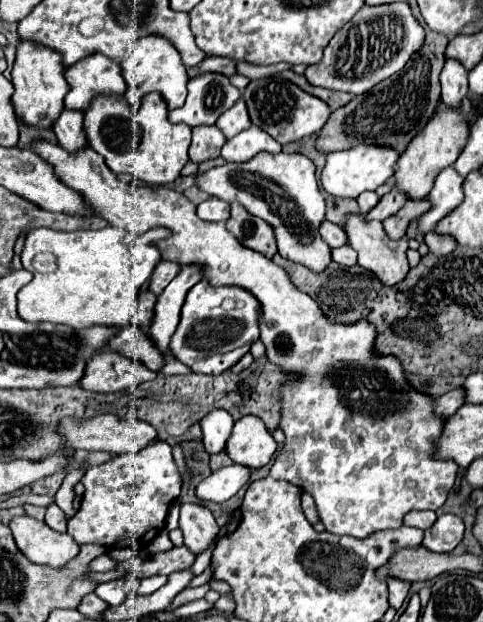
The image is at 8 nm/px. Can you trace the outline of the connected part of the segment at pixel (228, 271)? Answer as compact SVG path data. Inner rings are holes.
M38 141L38 143L34 143L34 153L40 155L44 161L52 163L52 165L56 167L56 169L54 169L56 175L58 175L68 187L72 187L72 189L76 189L78 193L82 193L84 199L90 203L90 207L94 207L96 213L98 213L100 217L104 217L112 227L120 227L120 229L124 229L124 231L128 231L128 233L132 233L132 235L142 235L144 231L154 229L154 227L170 229L172 235L170 235L168 239L162 239L162 241L158 243L158 249L160 249L162 259L174 261L174 263L178 263L178 265L196 265L196 267L200 267L200 271L202 271L202 279L206 279L210 285L214 285L214 287L222 287L222 285L244 287L244 289L248 289L248 293L252 293L252 295L260 301L262 313L260 313L260 319L258 319L258 327L260 327L260 331L262 331L262 341L264 341L264 345L266 345L266 355L268 355L268 359L270 359L274 365L278 365L278 367L282 367L282 369L286 369L286 371L290 371L290 373L300 371L300 377L298 377L296 381L290 381L290 383L286 383L286 385L282 387L282 423L280 423L280 429L282 429L284 435L286 435L286 443L284 443L284 449L278 453L278 459L276 459L274 465L272 465L270 477L274 477L274 479L284 479L284 481L294 483L294 485L298 485L300 489L308 491L308 493L314 497L314 503L316 503L316 509L318 509L318 517L320 517L320 521L324 523L326 531L330 531L330 533L334 533L334 535L350 535L350 537L356 537L356 539L366 539L368 535L372 535L372 533L376 533L376 531L402 527L404 515L410 513L410 511L426 511L426 509L436 511L438 507L444 505L444 501L446 501L446 497L448 497L448 491L452 489L454 479L456 479L458 469L460 469L454 461L434 461L434 459L432 459L434 441L438 441L438 437L440 437L440 433L442 433L444 421L432 415L432 407L434 407L432 401L434 401L434 399L428 397L428 395L422 395L422 393L418 393L418 391L414 391L414 389L410 387L410 383L406 383L404 373L402 373L402 365L400 365L400 361L398 361L396 357L392 357L392 355L388 355L388 357L378 357L378 355L372 351L372 345L374 345L374 339L376 339L376 329L374 329L372 323L368 323L368 321L364 321L364 319L358 321L358 323L354 323L354 325L330 323L330 321L320 313L318 303L312 301L312 299L308 299L306 293L298 291L298 289L290 283L288 273L286 273L282 267L274 265L272 259L266 259L264 255L260 255L260 253L256 253L256 251L252 251L252 249L240 245L238 239L232 237L230 231L224 227L224 223L208 223L208 221L198 219L198 215L196 215L196 205L190 203L182 193L176 193L176 191L172 191L172 189L168 189L168 187L142 187L142 193L140 193L134 185L128 185L128 183L120 181L120 179L106 167L104 159L102 159L92 147L86 147L86 149L82 149L80 153L72 155L72 153L64 151L60 145L46 143L46 141Z

